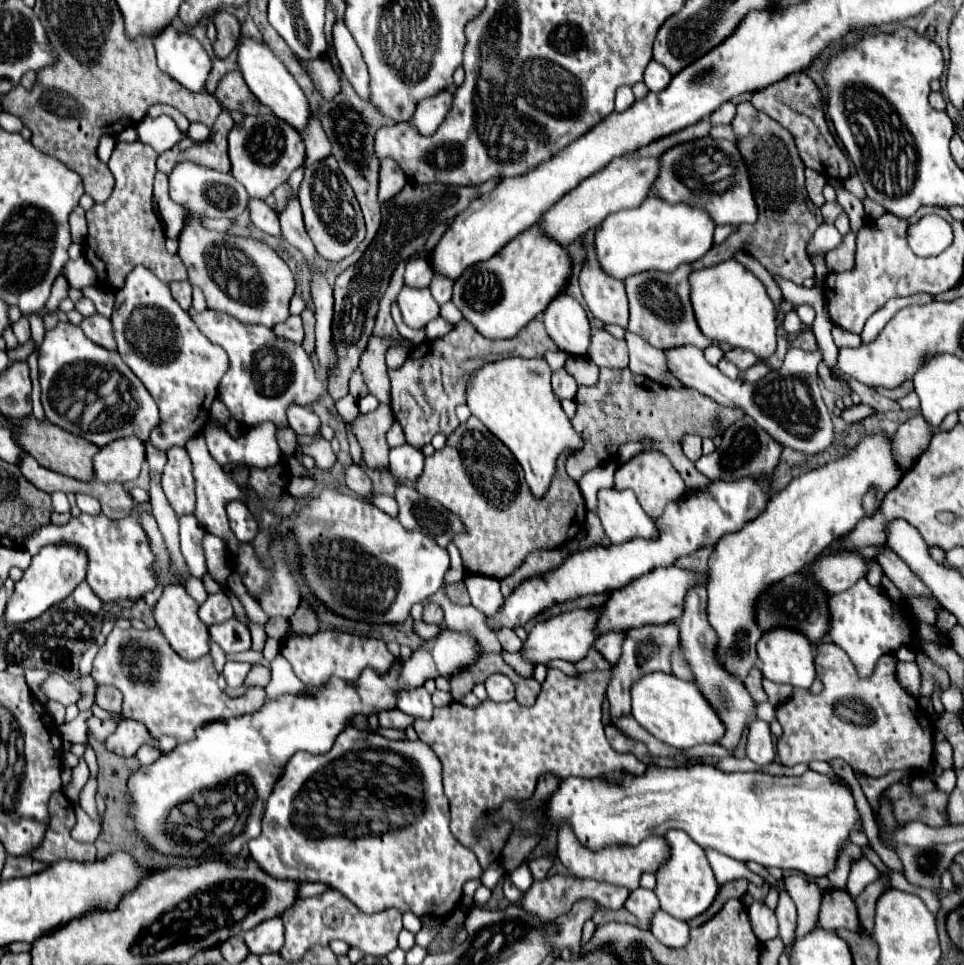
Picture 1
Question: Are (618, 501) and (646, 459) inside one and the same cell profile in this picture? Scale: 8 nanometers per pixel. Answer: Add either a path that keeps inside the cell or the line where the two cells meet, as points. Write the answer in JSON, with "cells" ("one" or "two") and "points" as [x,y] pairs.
{"cells":"two","points":[[614,487],[620,491],[632,490],[639,504],[642,504],[643,510],[654,519]]}

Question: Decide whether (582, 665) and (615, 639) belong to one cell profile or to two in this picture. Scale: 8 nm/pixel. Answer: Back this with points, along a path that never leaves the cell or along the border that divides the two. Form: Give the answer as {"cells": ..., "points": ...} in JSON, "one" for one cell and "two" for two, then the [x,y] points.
{"cells":"two","points":[[592,647],[595,647],[596,651],[599,651],[604,656],[604,659],[607,659],[609,662],[611,662],[611,664],[614,665]]}

